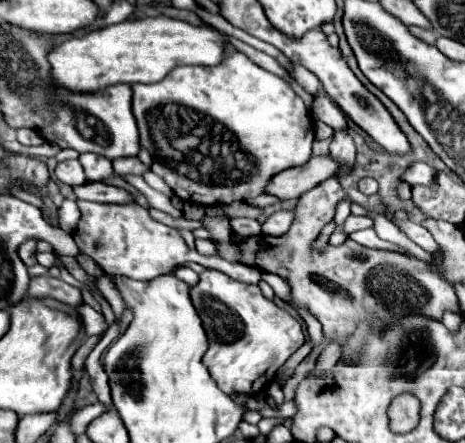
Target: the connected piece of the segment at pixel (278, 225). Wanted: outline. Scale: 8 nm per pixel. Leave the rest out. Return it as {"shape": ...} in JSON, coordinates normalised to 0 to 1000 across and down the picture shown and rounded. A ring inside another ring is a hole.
{"shape":[[[602,474],[583,485],[563,508],[563,528],[602,533],[619,521],[632,497],[632,474]]]}

